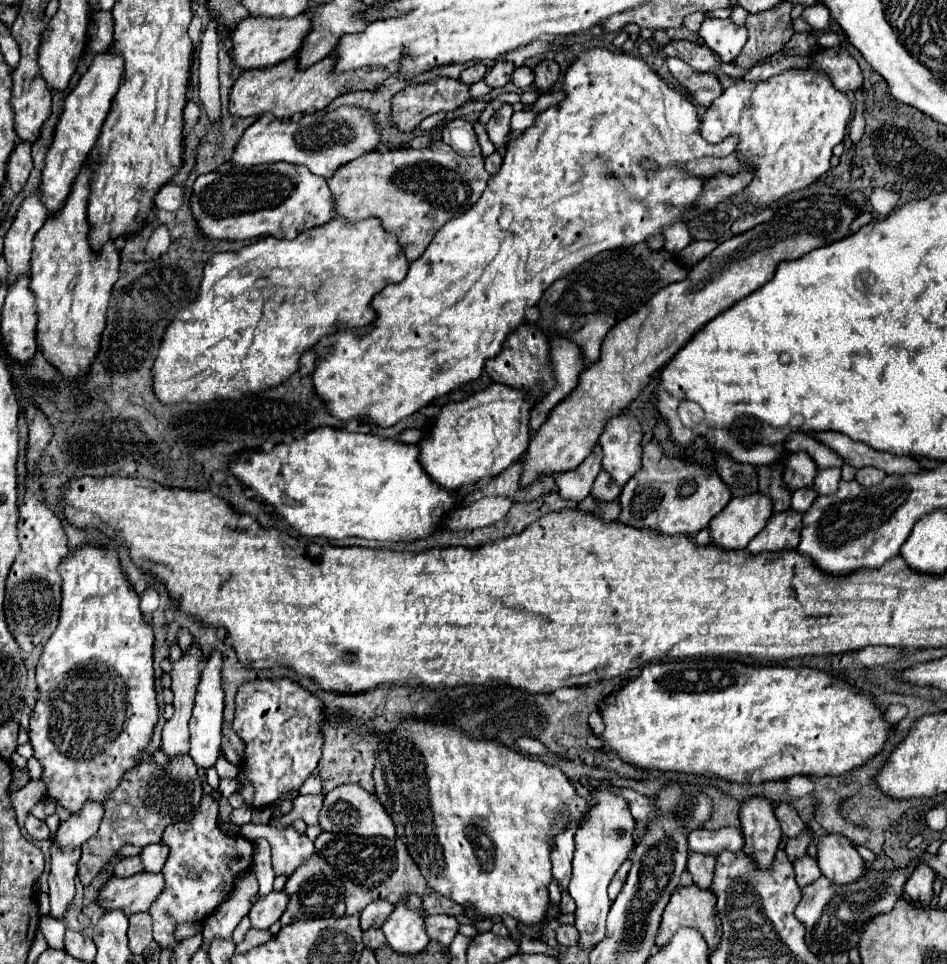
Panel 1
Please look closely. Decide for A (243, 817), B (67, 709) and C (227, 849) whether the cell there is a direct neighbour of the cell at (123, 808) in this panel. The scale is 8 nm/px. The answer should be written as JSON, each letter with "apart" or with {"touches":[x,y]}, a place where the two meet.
{"A":"apart","B":{"touches":[119,781]},"C":{"touches":[183,820]}}

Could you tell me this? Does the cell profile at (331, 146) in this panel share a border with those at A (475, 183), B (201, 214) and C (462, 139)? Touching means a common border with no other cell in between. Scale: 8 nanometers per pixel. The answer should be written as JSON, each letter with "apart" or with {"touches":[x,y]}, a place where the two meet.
{"A":{"touches":[352,160]},"B":{"touches":[281,161]},"C":"apart"}

